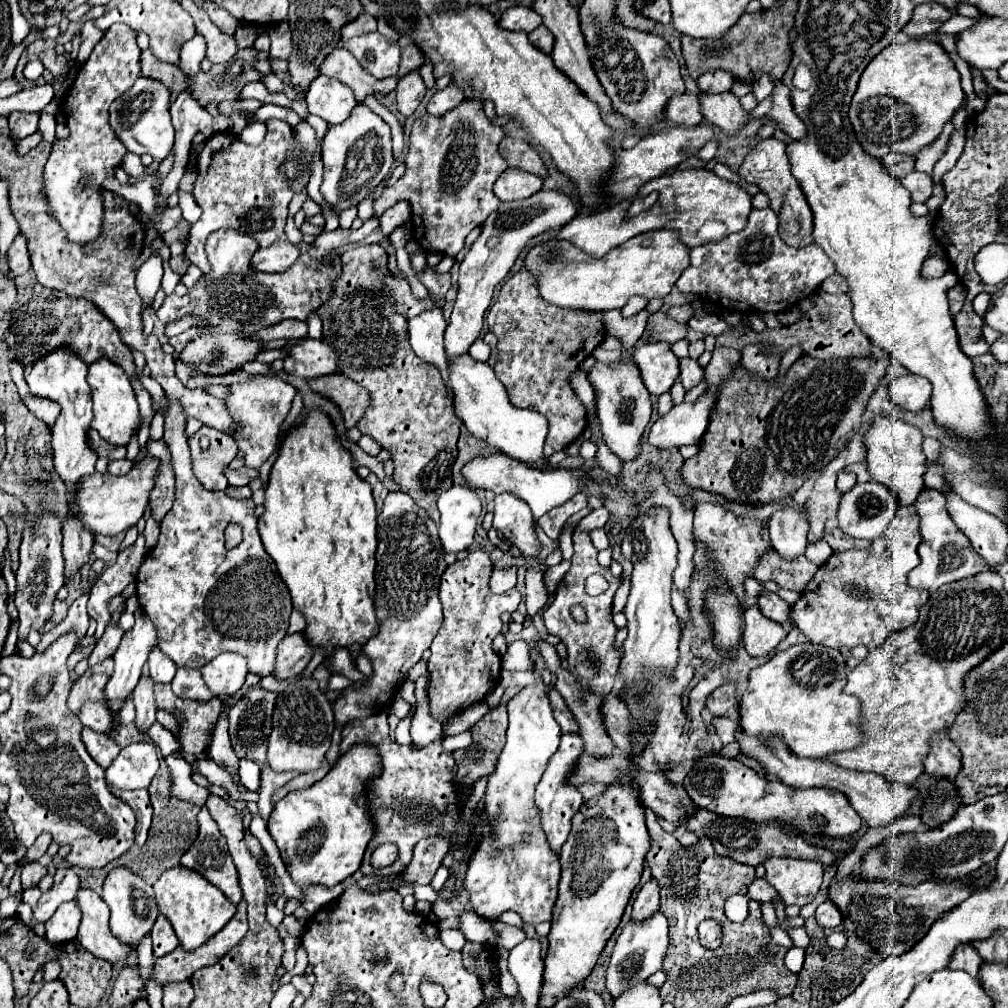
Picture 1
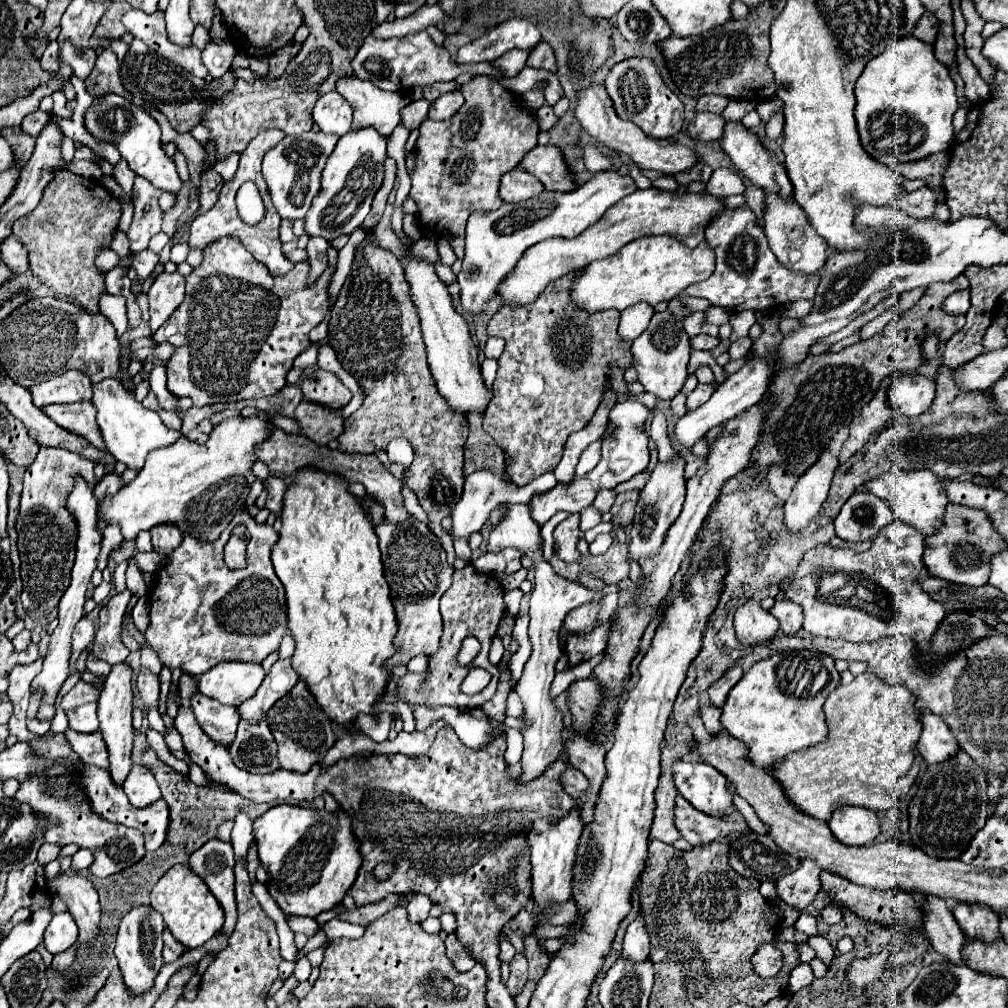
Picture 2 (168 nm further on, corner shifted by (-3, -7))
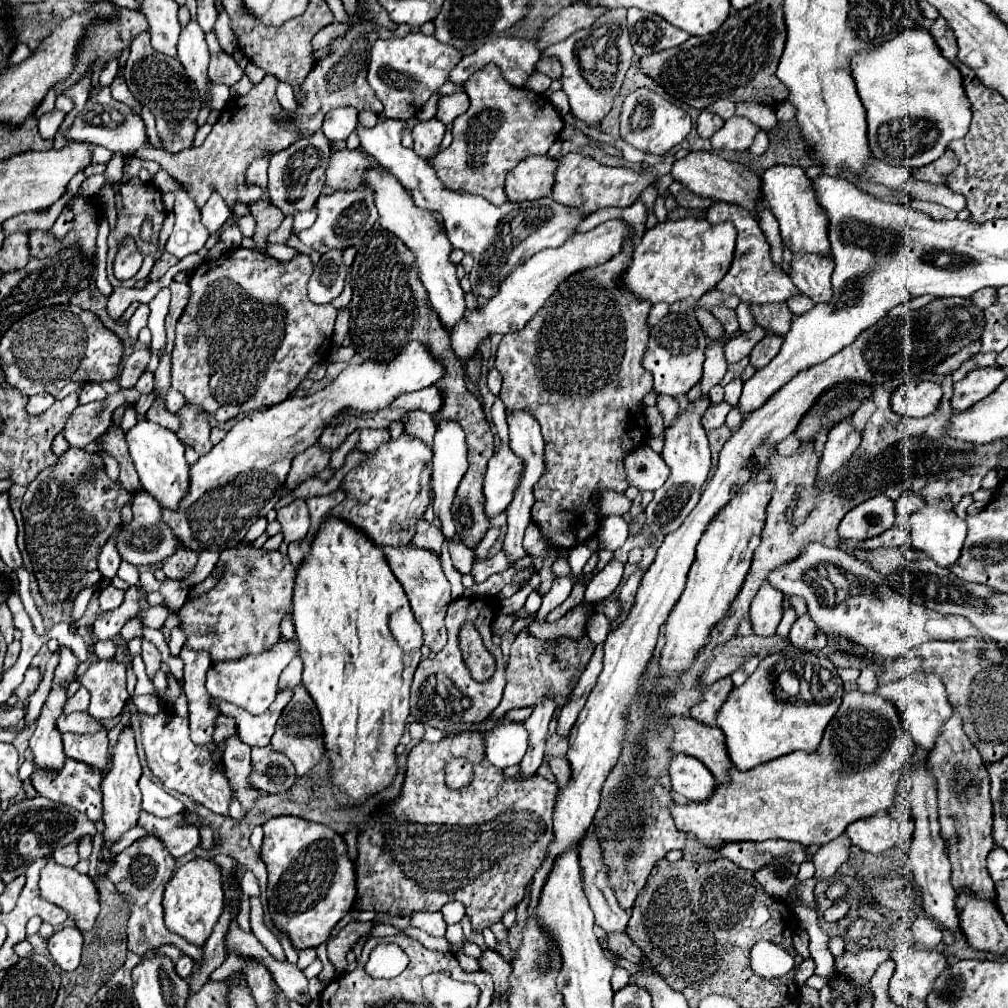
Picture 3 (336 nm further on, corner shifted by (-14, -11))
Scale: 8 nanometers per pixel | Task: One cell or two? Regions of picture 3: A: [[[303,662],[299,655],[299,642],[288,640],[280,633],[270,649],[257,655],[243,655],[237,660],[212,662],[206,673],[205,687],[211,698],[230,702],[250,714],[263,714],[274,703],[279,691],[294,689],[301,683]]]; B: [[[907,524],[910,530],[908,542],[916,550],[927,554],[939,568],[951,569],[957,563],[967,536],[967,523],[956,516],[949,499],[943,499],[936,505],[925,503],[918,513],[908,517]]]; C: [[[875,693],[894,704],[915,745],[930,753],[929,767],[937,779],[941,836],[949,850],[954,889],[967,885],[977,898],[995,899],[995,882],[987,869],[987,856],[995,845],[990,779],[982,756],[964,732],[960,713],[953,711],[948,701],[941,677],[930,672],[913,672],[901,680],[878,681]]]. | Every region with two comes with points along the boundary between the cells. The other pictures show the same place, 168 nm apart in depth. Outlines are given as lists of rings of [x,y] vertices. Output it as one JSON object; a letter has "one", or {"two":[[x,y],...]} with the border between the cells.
{"A":{"two":[[299,655],[279,675],[277,684],[279,690]]},"B":"one","C":{"two":[[953,711],[941,726],[930,753]]}}

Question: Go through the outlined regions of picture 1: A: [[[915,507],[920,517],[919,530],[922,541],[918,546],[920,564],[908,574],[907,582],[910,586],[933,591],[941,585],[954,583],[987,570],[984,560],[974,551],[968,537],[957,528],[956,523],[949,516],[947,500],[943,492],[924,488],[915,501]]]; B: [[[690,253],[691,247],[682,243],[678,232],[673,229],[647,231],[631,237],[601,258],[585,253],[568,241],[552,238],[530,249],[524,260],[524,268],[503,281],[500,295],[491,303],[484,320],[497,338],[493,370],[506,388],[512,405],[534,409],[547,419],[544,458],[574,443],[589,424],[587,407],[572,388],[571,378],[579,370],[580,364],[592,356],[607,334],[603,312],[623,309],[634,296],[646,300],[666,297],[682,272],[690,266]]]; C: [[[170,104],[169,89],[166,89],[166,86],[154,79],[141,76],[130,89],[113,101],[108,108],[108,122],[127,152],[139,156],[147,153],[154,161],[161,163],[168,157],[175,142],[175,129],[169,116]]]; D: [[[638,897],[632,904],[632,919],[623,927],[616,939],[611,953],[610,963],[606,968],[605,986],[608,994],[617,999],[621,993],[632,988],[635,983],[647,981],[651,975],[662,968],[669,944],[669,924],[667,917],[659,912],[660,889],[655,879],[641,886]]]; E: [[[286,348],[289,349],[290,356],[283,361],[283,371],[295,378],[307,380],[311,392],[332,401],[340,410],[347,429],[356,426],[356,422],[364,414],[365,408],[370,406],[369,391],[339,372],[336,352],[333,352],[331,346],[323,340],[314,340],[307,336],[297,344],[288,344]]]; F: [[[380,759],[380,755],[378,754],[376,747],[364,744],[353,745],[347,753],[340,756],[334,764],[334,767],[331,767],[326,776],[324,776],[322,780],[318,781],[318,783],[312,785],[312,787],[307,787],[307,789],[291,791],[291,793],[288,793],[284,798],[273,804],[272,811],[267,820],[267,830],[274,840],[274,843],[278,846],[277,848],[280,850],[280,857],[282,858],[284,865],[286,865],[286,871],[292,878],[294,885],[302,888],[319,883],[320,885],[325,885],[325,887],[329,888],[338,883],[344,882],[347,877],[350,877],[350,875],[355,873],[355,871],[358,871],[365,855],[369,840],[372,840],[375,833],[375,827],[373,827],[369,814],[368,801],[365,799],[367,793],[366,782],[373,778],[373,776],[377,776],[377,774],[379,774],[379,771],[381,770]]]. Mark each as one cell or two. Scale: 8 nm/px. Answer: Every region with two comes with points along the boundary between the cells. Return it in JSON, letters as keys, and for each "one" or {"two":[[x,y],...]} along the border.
{"A":"one","B":{"two":[[524,268],[536,278],[538,292],[549,302],[567,308],[602,312]]},"C":"one","D":{"two":[[659,912],[645,920],[631,921]]},"E":{"two":[[338,372],[324,374],[307,380]]},"F":"one"}

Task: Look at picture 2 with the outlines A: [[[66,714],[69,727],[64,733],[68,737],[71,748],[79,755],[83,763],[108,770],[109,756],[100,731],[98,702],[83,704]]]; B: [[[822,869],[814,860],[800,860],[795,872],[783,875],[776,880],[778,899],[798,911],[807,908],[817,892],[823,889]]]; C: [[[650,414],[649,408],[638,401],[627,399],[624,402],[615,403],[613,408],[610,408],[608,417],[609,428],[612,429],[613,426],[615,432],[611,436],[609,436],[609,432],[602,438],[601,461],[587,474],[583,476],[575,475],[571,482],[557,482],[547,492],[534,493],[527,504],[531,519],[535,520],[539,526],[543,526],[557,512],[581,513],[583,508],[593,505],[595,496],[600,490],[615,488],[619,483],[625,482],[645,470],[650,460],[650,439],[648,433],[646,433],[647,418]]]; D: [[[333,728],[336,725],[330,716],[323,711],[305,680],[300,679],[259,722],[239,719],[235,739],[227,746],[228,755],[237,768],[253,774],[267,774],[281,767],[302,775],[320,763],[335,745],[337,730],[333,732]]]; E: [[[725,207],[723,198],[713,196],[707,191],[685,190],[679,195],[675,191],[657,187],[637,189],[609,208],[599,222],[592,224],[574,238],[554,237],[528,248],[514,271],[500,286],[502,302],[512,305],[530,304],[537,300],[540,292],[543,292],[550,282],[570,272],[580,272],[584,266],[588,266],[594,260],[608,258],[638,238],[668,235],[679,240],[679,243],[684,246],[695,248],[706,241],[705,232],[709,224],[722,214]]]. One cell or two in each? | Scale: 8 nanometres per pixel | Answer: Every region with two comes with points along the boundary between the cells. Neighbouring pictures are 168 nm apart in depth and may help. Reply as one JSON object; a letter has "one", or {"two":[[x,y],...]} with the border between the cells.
{"A":{"two":[[68,728],[70,727],[75,731],[84,733],[99,731]]},"B":"one","C":"one","D":{"two":[[265,716],[268,728],[277,747],[277,761],[280,766]]},"E":"one"}

